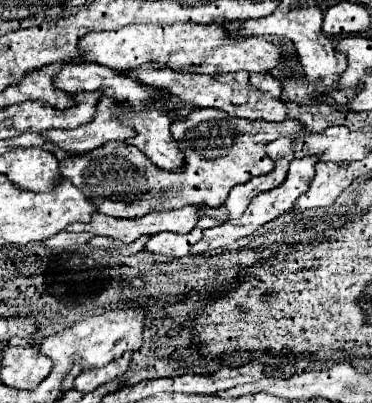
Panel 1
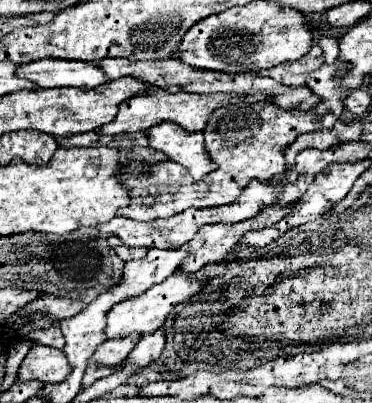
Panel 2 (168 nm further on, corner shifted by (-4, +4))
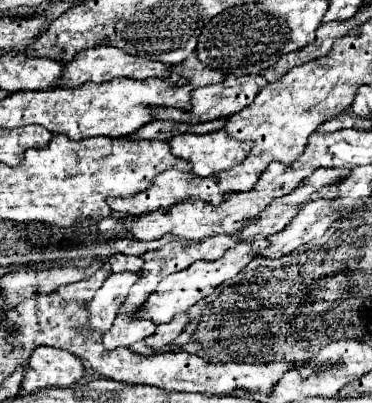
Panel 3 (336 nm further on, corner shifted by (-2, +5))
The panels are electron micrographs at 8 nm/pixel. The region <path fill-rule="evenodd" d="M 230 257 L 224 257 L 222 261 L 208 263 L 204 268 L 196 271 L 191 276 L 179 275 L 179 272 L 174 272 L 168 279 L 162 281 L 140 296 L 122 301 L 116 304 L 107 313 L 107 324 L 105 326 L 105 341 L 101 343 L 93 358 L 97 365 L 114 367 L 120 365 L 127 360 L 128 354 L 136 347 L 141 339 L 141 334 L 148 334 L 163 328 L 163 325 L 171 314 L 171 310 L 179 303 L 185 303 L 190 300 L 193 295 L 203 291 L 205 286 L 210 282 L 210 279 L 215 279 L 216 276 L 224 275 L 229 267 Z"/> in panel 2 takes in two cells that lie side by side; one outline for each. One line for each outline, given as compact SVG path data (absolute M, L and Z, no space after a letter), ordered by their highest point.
M224 257L222 261L208 263L204 268L196 271L191 276L182 276L179 275L179 272L174 272L168 279L150 287L140 296L116 304L107 313L105 338L123 337L123 335L128 334L148 334L163 328L167 317L176 305L185 303L193 295L203 291L210 282L210 279L224 275L228 270L229 264L232 263L230 257Z
M128 334L123 337L105 338L93 358L96 360L97 365L104 365L114 367L120 365L127 360L128 354L136 347L138 341L141 339L141 334Z

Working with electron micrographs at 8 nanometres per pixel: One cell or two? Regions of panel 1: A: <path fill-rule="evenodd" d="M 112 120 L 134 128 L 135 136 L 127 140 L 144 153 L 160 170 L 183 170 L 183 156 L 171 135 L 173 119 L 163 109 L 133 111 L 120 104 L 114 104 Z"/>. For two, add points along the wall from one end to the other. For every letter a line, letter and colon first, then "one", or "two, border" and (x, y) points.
A: one

